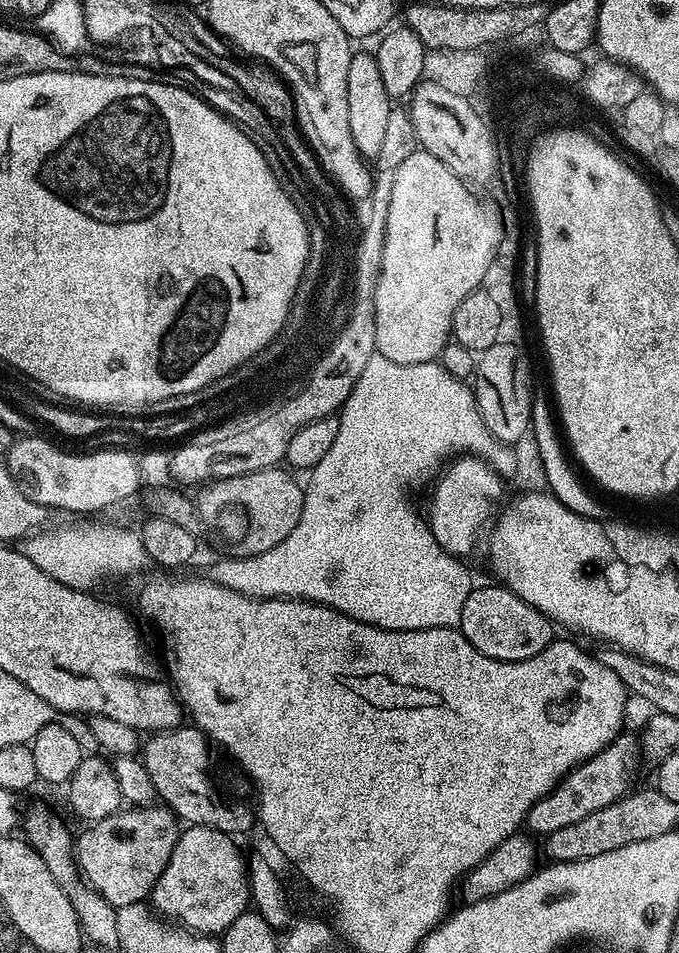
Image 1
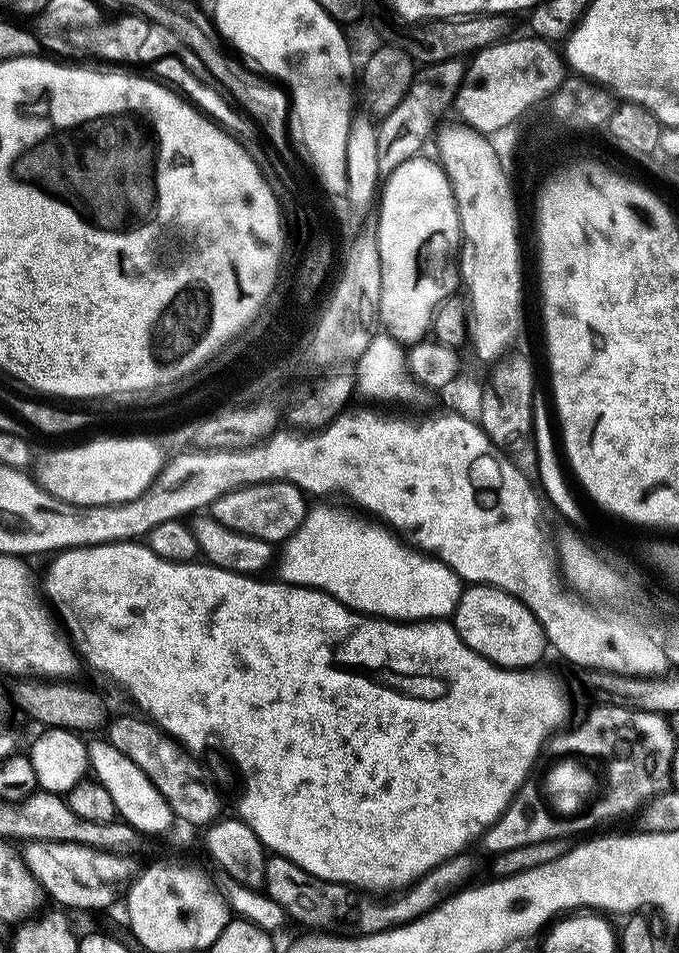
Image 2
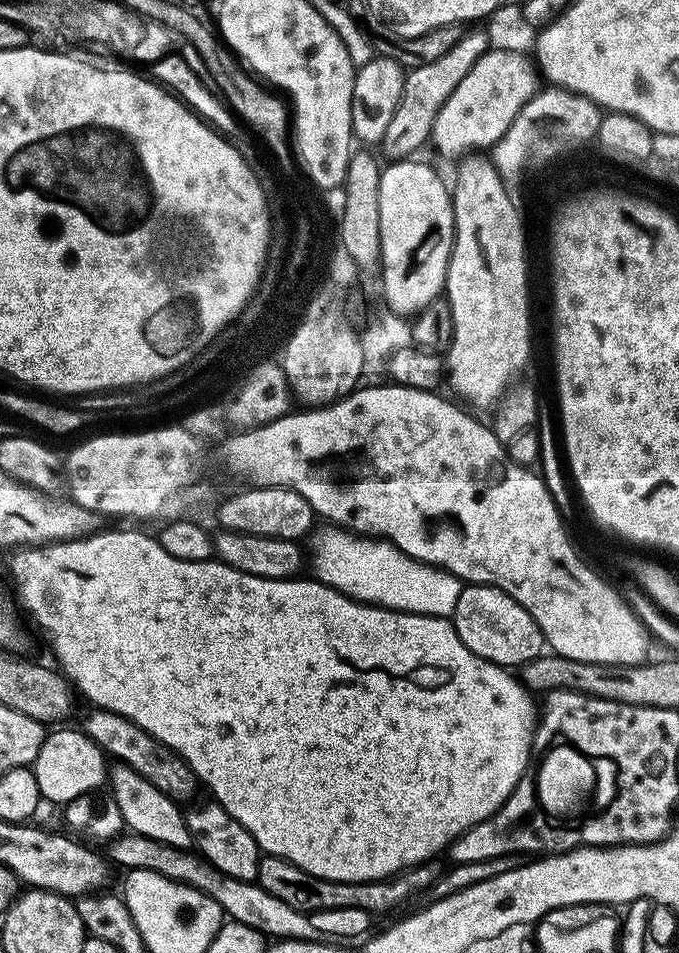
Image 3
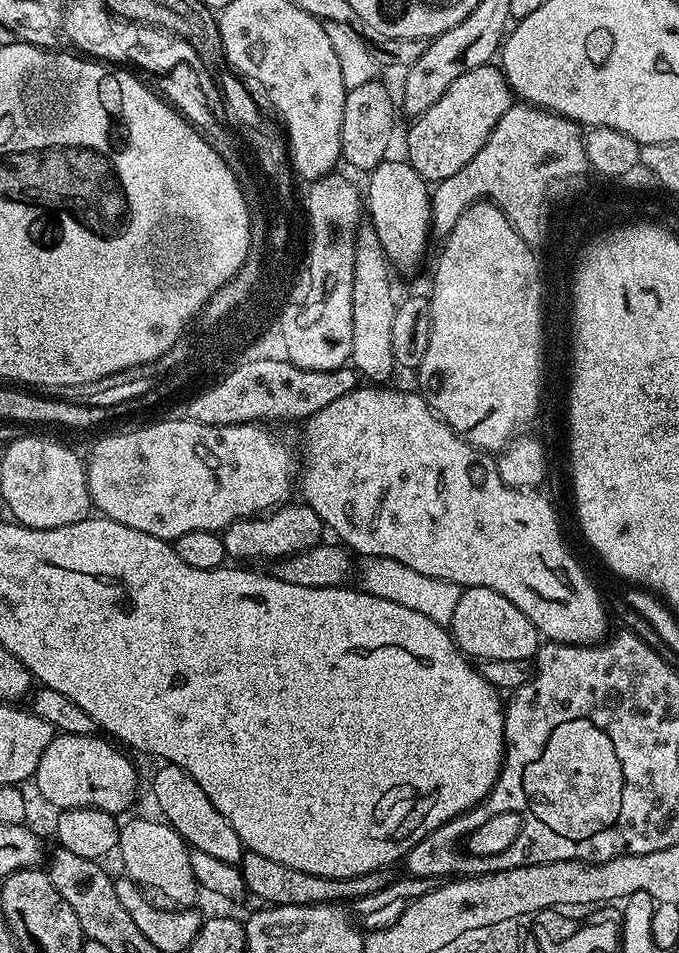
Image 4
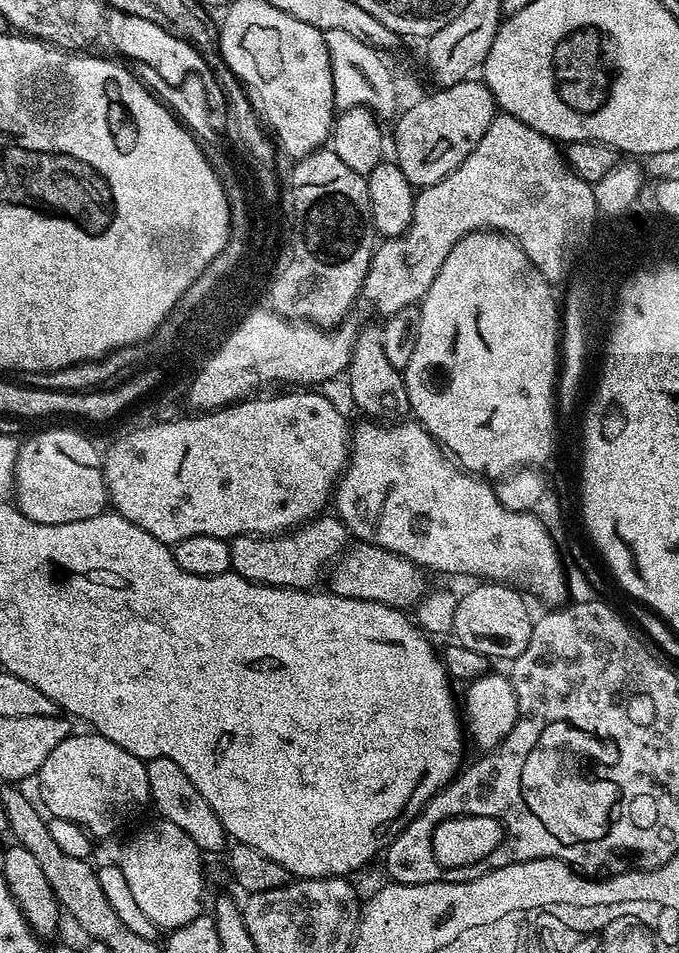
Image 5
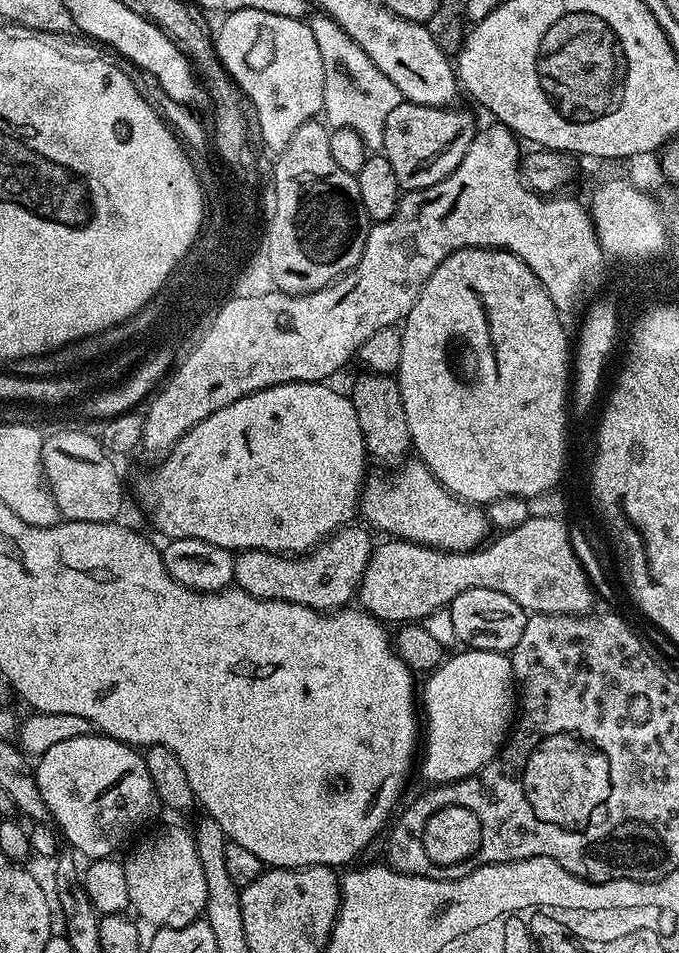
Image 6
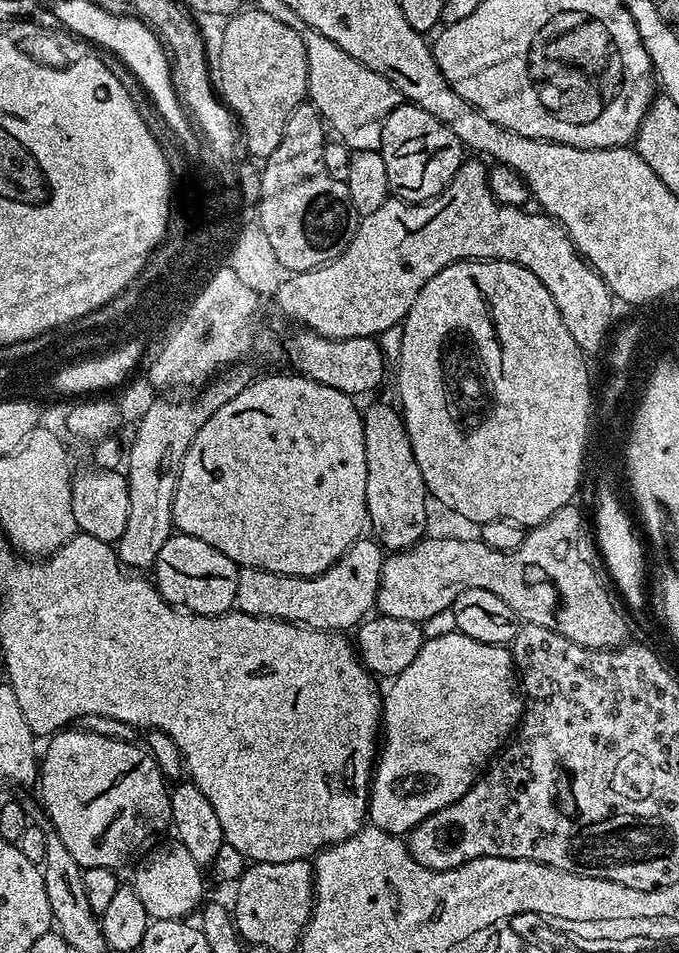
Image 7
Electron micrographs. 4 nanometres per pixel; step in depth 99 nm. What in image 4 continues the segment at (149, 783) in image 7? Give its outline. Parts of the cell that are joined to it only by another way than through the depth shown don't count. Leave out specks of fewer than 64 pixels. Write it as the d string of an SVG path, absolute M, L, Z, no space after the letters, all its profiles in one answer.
M53 735L50 746L42 754L36 767L34 785L40 791L40 796L48 804L53 804L56 810L71 810L73 808L100 808L104 812L119 814L124 812L136 800L136 768L119 752L121 749L107 739L99 740L99 735L65 736Z

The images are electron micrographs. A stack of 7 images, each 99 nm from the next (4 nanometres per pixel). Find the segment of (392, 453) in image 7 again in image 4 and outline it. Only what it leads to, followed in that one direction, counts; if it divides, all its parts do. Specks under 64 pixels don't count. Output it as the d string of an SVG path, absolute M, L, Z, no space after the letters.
M370 226L360 229L354 262L354 338L350 364L365 381L380 386L391 381L388 379L392 376L392 368L397 367L392 353L390 330L394 330L398 296L392 293L393 269L388 255L384 252L382 242L378 242L378 234Z

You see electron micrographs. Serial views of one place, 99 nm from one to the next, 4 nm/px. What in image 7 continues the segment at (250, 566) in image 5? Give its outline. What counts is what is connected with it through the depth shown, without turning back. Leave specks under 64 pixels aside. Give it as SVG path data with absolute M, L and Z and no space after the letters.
M361 538L334 566L317 576L287 576L261 568L240 568L235 607L251 616L288 620L323 632L347 633L376 608L385 555L385 549L375 539Z

